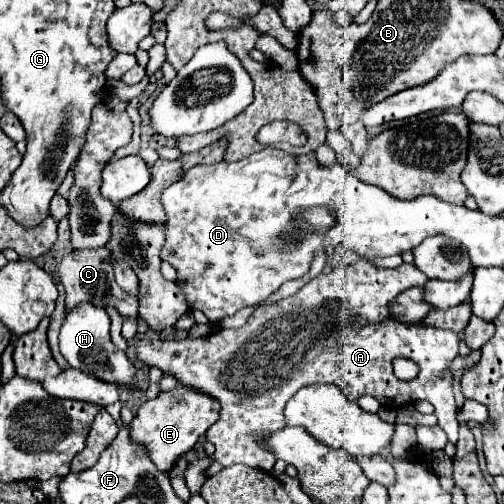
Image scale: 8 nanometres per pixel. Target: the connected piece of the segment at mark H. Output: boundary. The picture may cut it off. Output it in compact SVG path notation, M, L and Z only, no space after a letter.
M84 302L76 310L72 310L64 318L64 324L60 330L60 350L72 368L80 368L88 376L94 374L102 382L112 382L118 388L124 388L128 392L136 392L136 388L134 388L136 366L126 356L126 352L120 352L112 344L112 340L110 340L110 316L104 308L90 306L90 302Z

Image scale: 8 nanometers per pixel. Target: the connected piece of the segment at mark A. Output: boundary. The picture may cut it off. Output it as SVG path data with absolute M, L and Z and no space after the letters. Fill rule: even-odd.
M360 258L346 268L336 268L328 274L318 274L290 298L284 298L270 306L258 306L242 328L224 328L214 332L214 336L204 336L198 340L184 338L176 342L142 338L138 340L136 358L148 366L158 366L162 372L174 374L178 382L190 388L204 390L222 404L220 420L206 432L206 438L216 446L216 452L210 458L224 468L234 464L248 464L270 472L274 468L276 458L256 444L256 434L270 434L274 430L284 428L284 404L292 394L296 394L302 386L308 384L336 384L348 400L372 396L384 408L402 408L410 402L428 400L434 406L434 414L438 416L438 426L448 434L448 440L456 444L458 408L452 392L454 376L450 364L458 356L458 336L454 334L454 330L448 328L426 326L422 322L406 324L390 314L390 302L400 292L412 286L424 286L428 280L430 278L426 278L426 274L422 274L414 264L400 264L398 268L380 270L374 268L368 260ZM396 356L410 358L420 366L420 372L414 380L404 382L394 376L390 366Z

